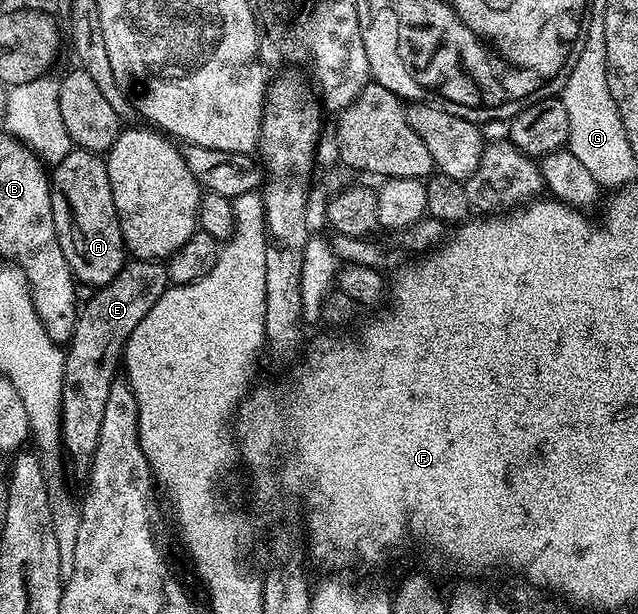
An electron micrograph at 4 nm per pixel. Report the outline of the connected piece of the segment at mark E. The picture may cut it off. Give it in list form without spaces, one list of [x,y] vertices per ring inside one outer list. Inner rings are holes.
[[[129,259],[111,283],[100,286],[94,292],[97,294],[86,305],[84,302],[80,306],[73,338],[65,349],[61,444],[68,460],[70,457],[74,461],[74,471],[81,475],[88,474],[89,462],[95,455],[99,426],[103,423],[103,407],[107,407],[111,383],[118,380],[127,339],[170,285],[168,268],[160,260]]]

